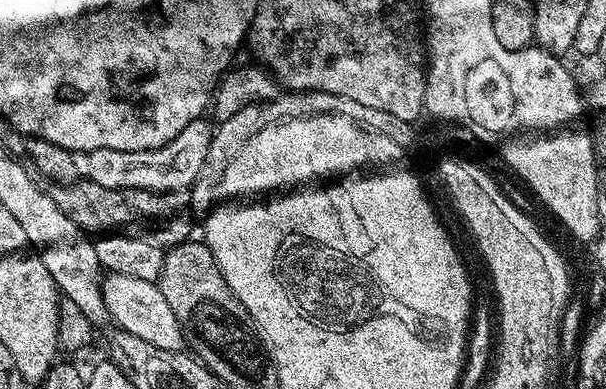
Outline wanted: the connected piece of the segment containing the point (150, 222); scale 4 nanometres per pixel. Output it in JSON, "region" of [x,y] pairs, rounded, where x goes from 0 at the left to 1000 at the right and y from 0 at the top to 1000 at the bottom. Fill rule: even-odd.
{"region":[[[132,458],[122,473],[84,473],[81,491],[94,540],[101,540],[107,560],[120,560],[124,578],[145,602],[233,612],[233,622],[248,622],[271,643],[317,614],[314,491],[180,488],[180,478],[160,478],[160,468],[142,458]]]}

